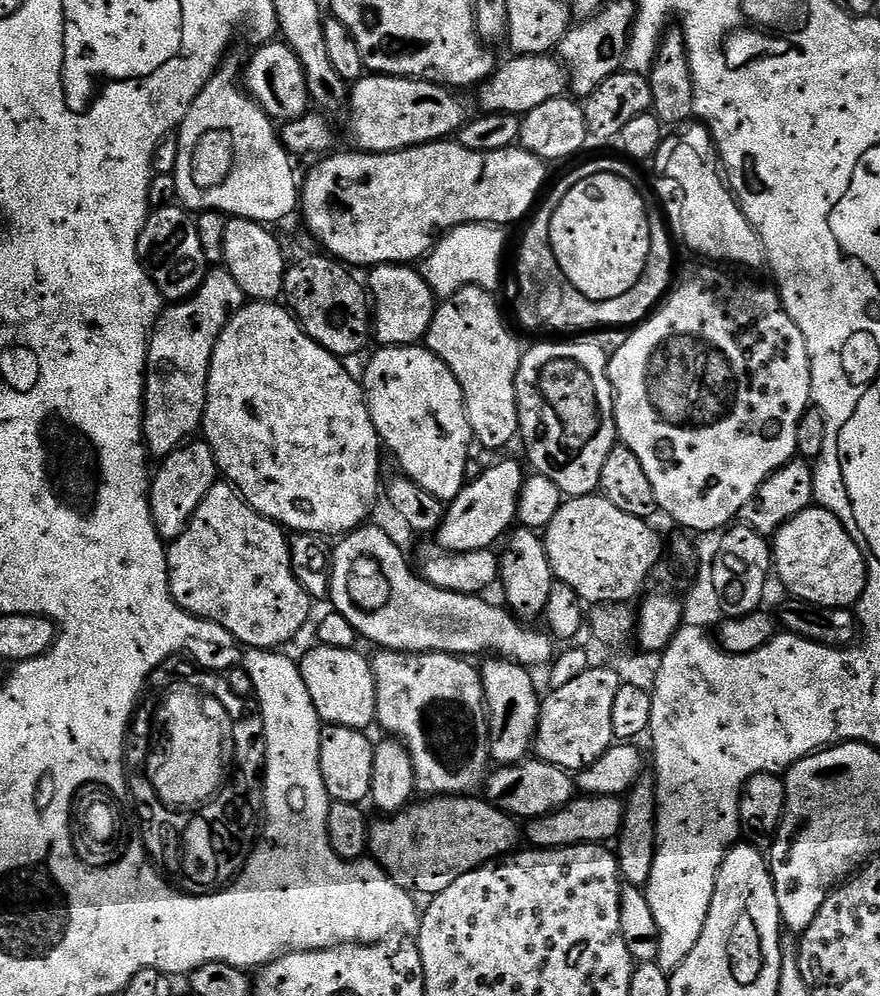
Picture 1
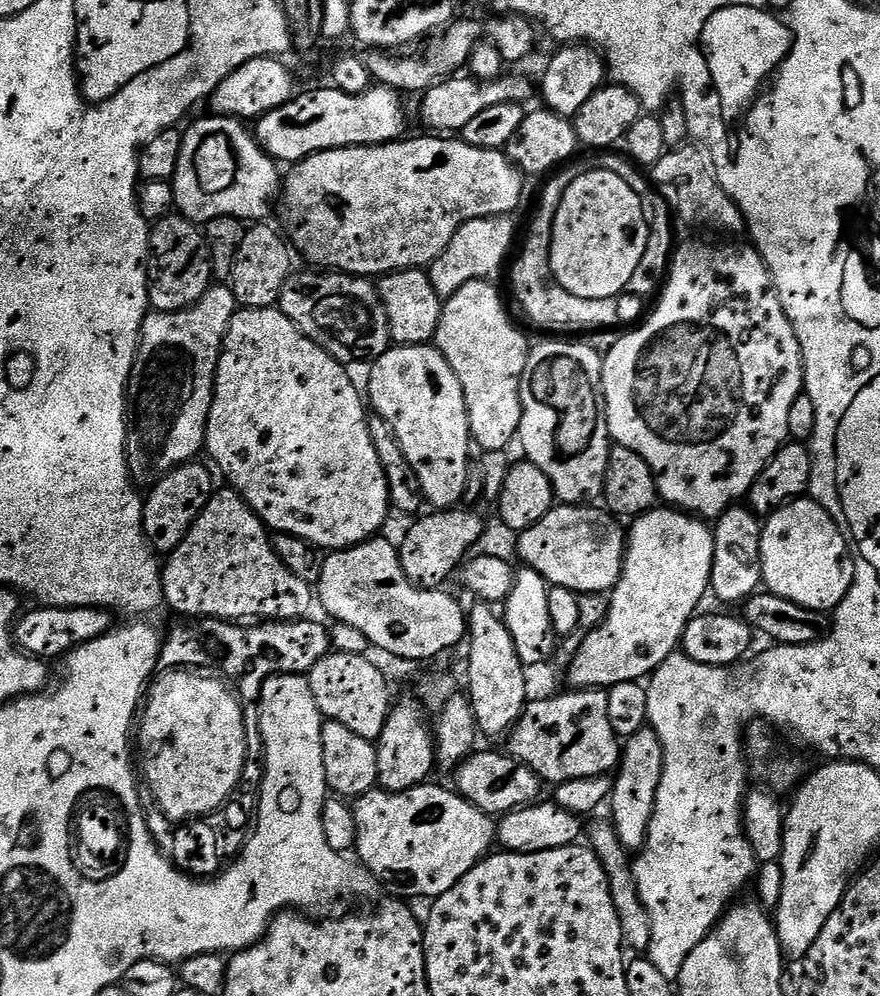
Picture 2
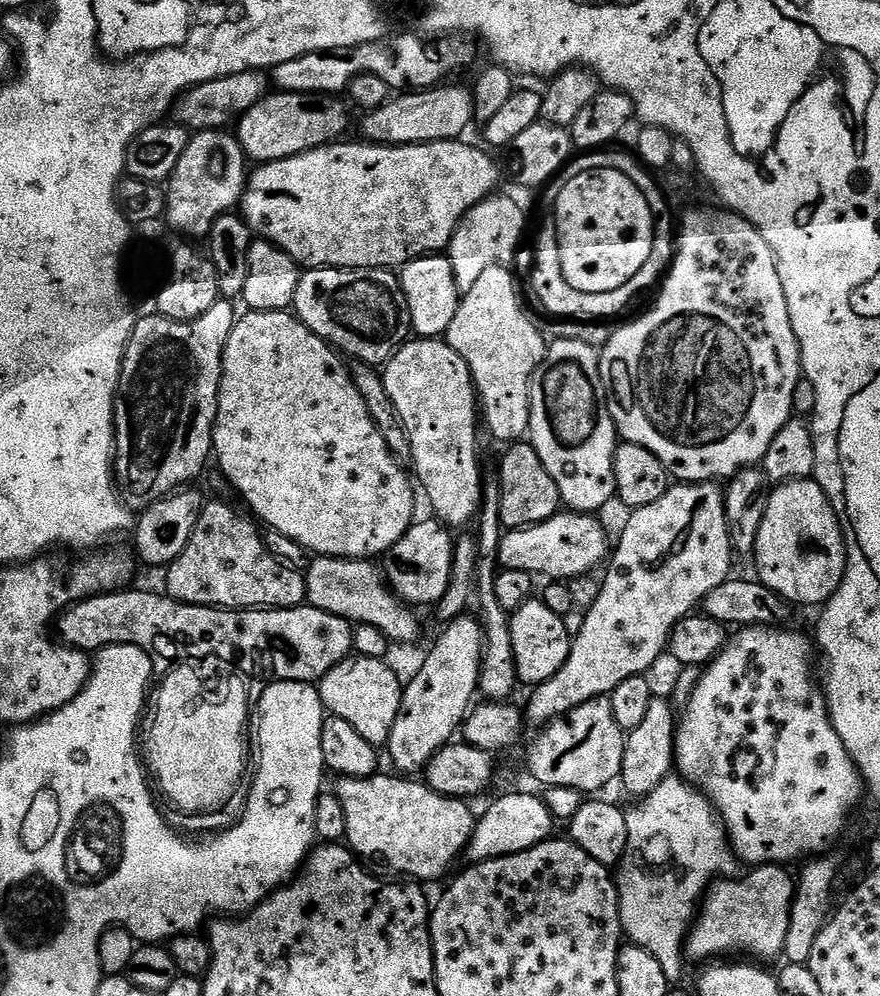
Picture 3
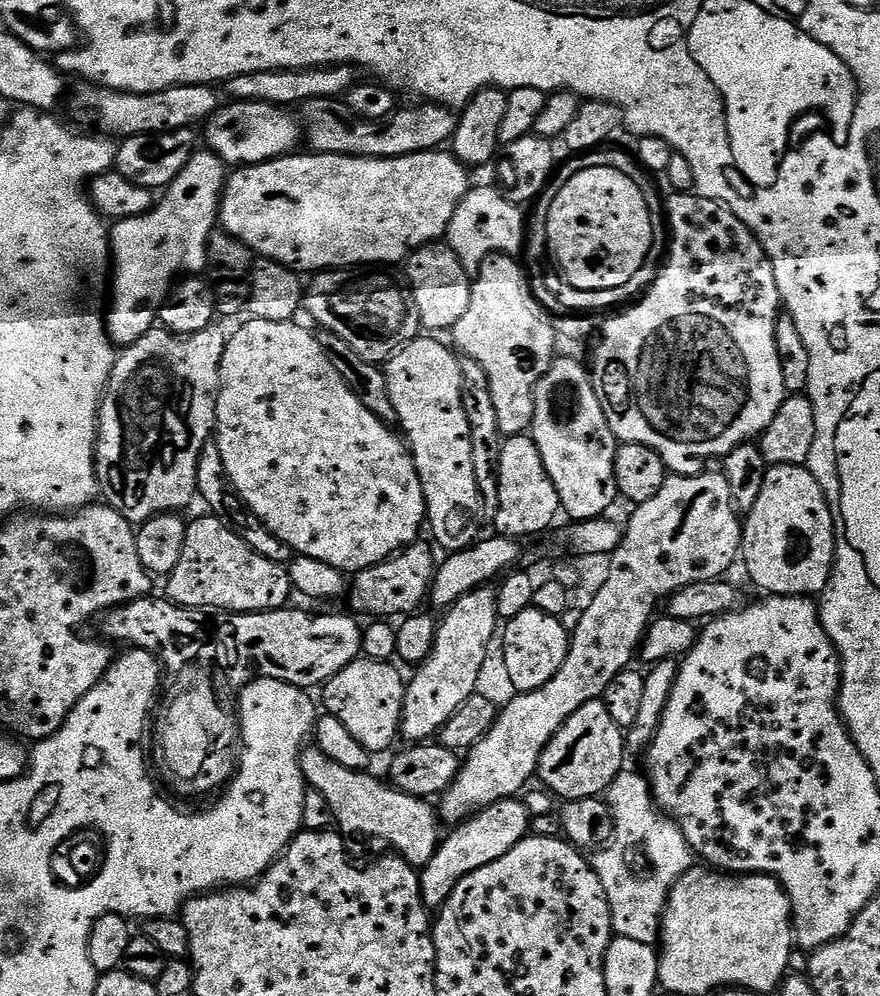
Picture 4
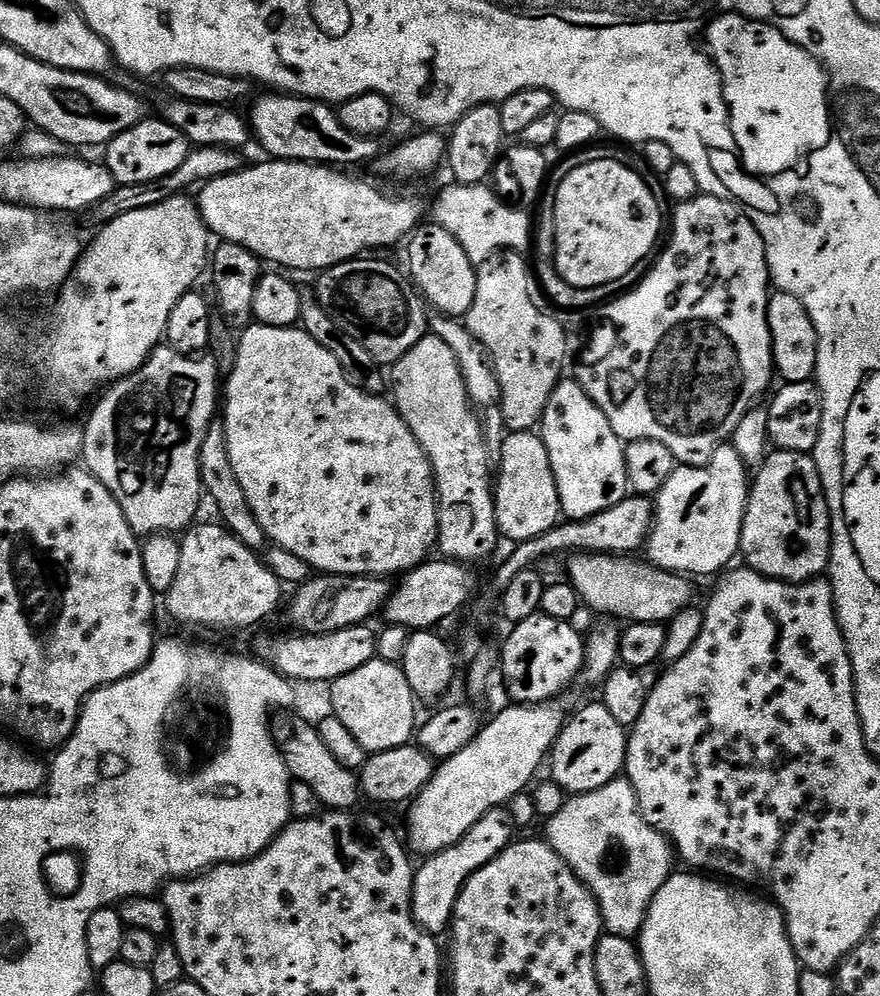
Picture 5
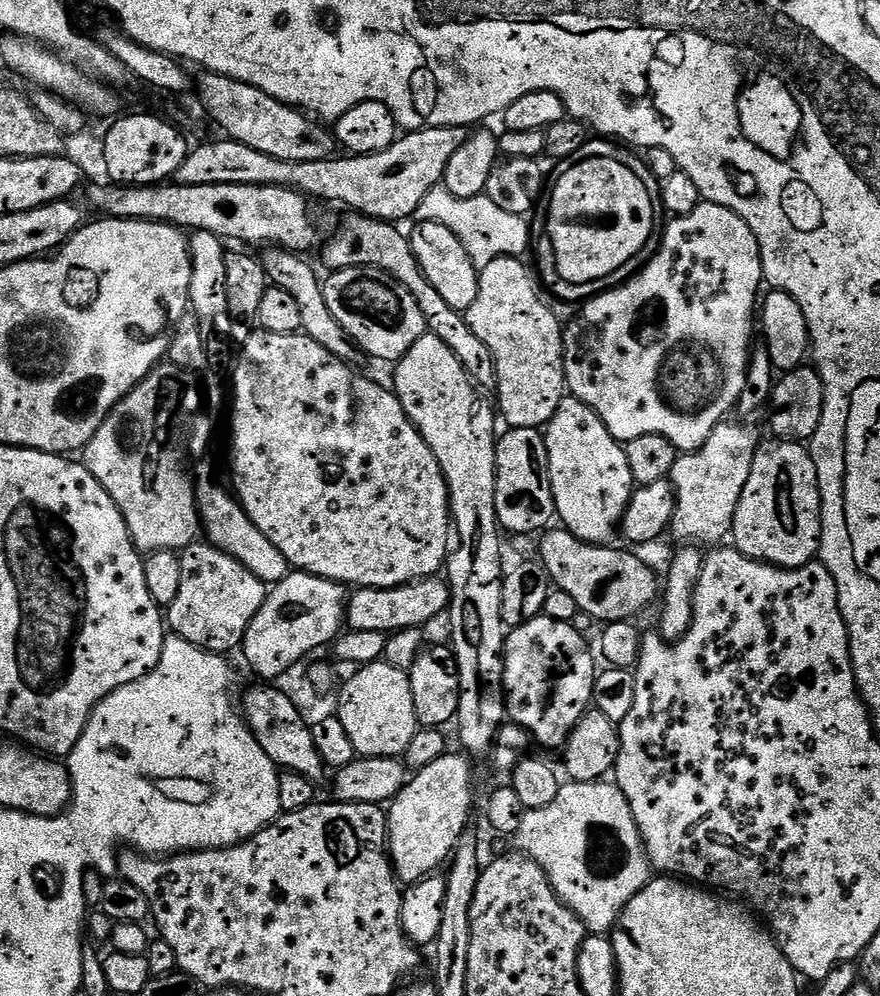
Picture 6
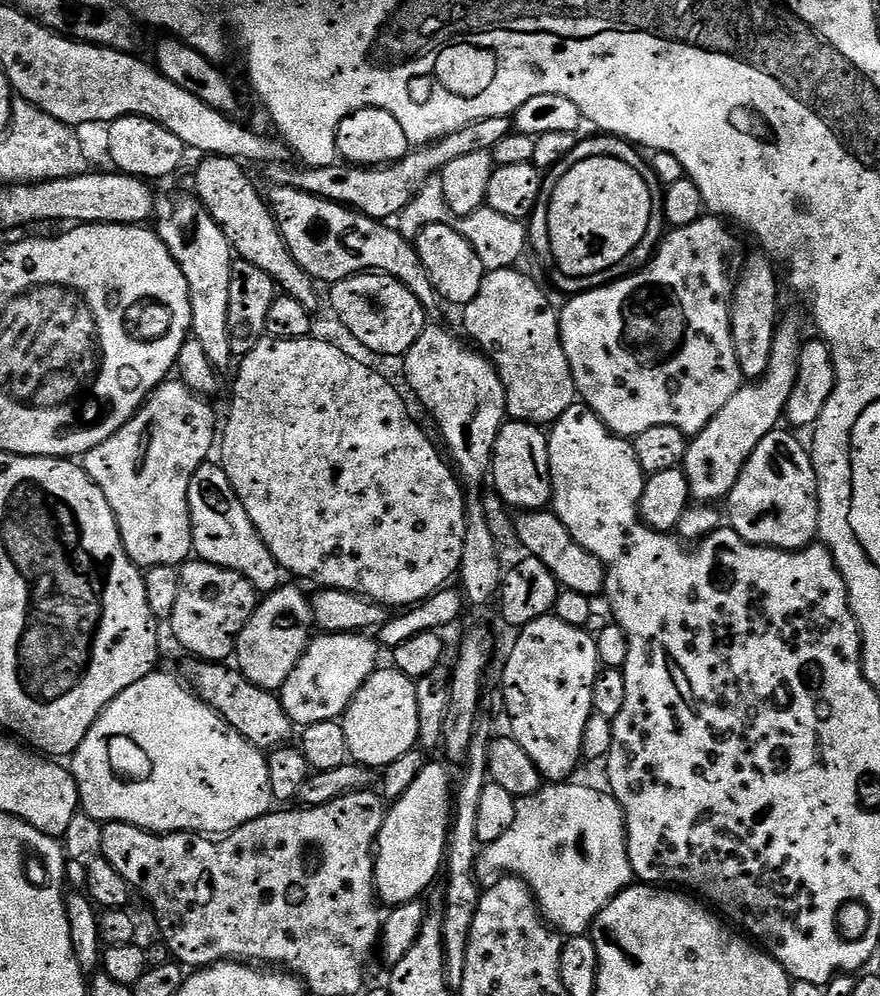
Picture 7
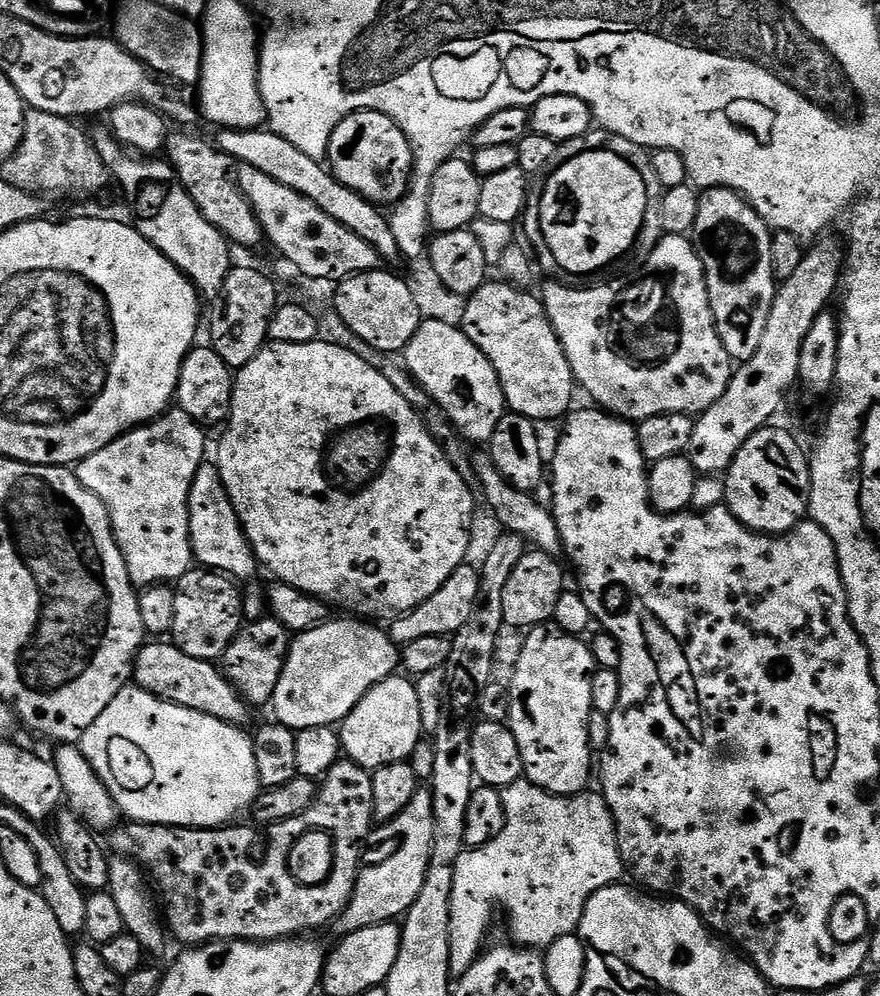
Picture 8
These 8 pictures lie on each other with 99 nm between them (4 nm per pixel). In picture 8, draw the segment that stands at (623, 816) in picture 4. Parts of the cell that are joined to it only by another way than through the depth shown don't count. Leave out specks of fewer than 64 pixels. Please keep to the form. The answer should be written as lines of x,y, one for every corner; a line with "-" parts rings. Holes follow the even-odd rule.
521,778
503,788
500,797
502,806
506,806
506,826
502,826
502,834
498,834
498,838
494,838
494,842
490,842
486,846
461,852
458,862
454,866
454,890
450,894
450,962
452,963
452,975
456,978
470,970
472,963
480,957
480,953
485,947
484,939
488,936
488,927
492,924
492,915
495,914
496,908
504,907
504,912
508,915
508,928
512,931
513,938
511,937
511,939
517,945
533,950
543,950
549,948
558,938
573,935
580,927
580,919
586,902
598,890
617,883
623,877
620,875
625,875
626,872
624,860
620,856
620,847
616,841
616,823
603,795
596,793
595,796
592,790
585,790
578,796
555,796
534,786
529,780

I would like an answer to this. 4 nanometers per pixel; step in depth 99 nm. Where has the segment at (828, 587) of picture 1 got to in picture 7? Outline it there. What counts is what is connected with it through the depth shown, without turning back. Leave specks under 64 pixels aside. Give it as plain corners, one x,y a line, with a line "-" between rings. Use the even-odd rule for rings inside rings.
791,431
766,434
750,454
726,498
726,520
747,544
797,552
817,539
820,531
818,478
807,447
791,436

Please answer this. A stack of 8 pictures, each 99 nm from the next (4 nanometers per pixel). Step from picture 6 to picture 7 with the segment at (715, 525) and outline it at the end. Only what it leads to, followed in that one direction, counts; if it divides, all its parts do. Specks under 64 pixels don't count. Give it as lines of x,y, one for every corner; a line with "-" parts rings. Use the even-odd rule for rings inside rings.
781,319
774,334
774,346
770,346
770,364
766,366
766,374
740,387
734,398
730,398
730,402
726,402
726,406
722,406
722,410
710,418
708,425
689,439
682,467
693,501
720,502
727,498
758,442
762,442
766,434
777,431
779,424
776,423
785,419
790,390
794,390
794,382
798,378
801,343
799,322

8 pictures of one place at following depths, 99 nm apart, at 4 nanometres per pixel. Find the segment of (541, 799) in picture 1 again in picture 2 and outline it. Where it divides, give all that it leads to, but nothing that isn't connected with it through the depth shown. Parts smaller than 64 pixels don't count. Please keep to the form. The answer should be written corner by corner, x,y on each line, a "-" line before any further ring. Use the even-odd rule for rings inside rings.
473,751
461,764
455,765
456,784
455,791
466,797
474,807
480,808
487,816
499,818
506,812
513,812
516,808
524,808
528,804
537,803
541,799
540,787
542,781
540,775
530,766
507,751
480,752

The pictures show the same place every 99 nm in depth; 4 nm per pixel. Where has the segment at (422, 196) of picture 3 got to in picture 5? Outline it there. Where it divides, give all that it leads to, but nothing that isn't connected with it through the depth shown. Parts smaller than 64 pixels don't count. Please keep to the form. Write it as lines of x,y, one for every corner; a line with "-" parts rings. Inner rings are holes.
275,158
265,161
265,164
256,164
253,168
244,166
229,176
209,180
199,189
198,207
200,217
213,237
220,236
216,238
230,244
241,244
259,256
261,261
268,263
269,260
272,266
319,274
348,260
363,257
371,253
368,252
371,248
388,248
400,239
403,241
421,223
420,215
424,208
416,196
391,196
360,176
347,176
344,173
347,171
319,162

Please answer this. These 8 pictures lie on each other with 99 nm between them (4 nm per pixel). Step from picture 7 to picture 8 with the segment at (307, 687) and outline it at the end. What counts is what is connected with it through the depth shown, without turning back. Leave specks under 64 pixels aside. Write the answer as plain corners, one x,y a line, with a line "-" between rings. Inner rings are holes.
329,618
317,628
299,633
288,645
288,657
282,666
278,686
272,695
271,711
276,711
275,719
287,728
299,730
314,726
339,725
362,702
364,695
378,682
393,675
401,667
402,652
391,635
383,627
363,618

